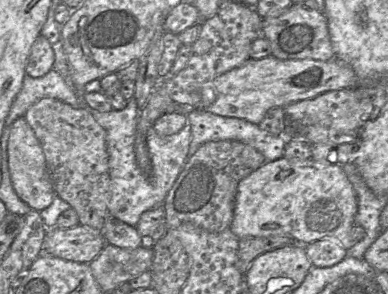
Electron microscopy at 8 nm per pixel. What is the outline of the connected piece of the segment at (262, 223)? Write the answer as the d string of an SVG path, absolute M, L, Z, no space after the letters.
M283 156L266 162L239 182L229 228L239 239L280 235L309 244L332 238L348 250L355 244L350 230L357 209L355 190L341 165Z

